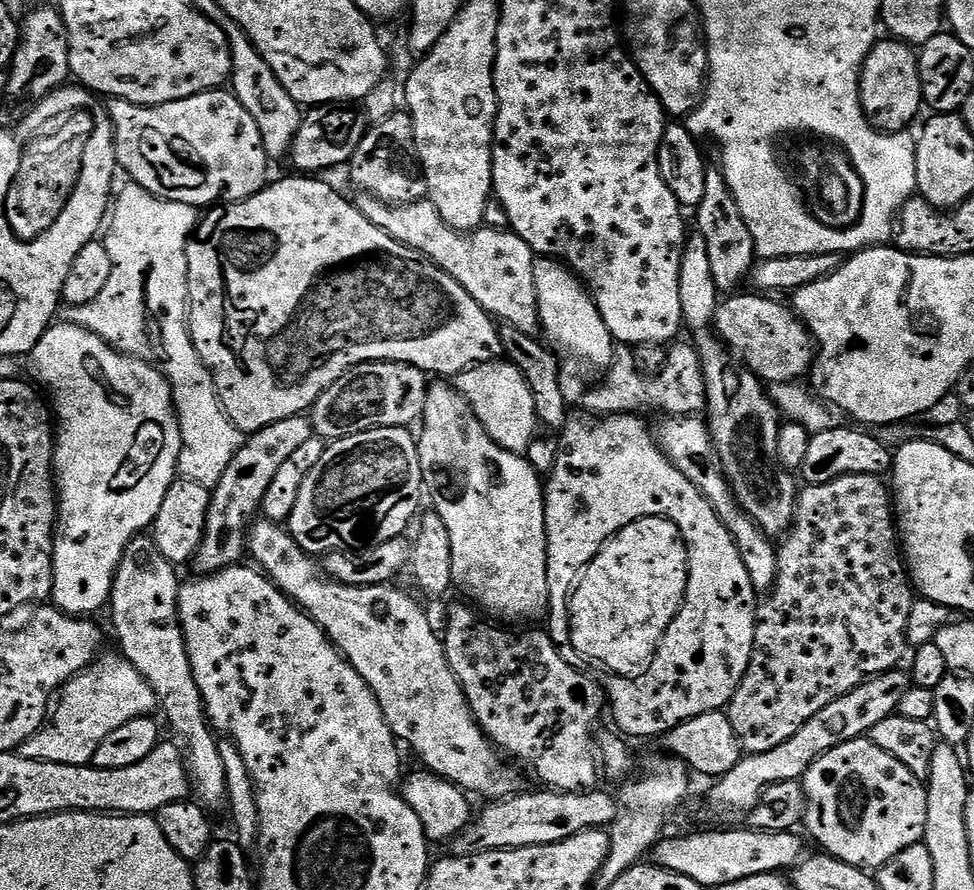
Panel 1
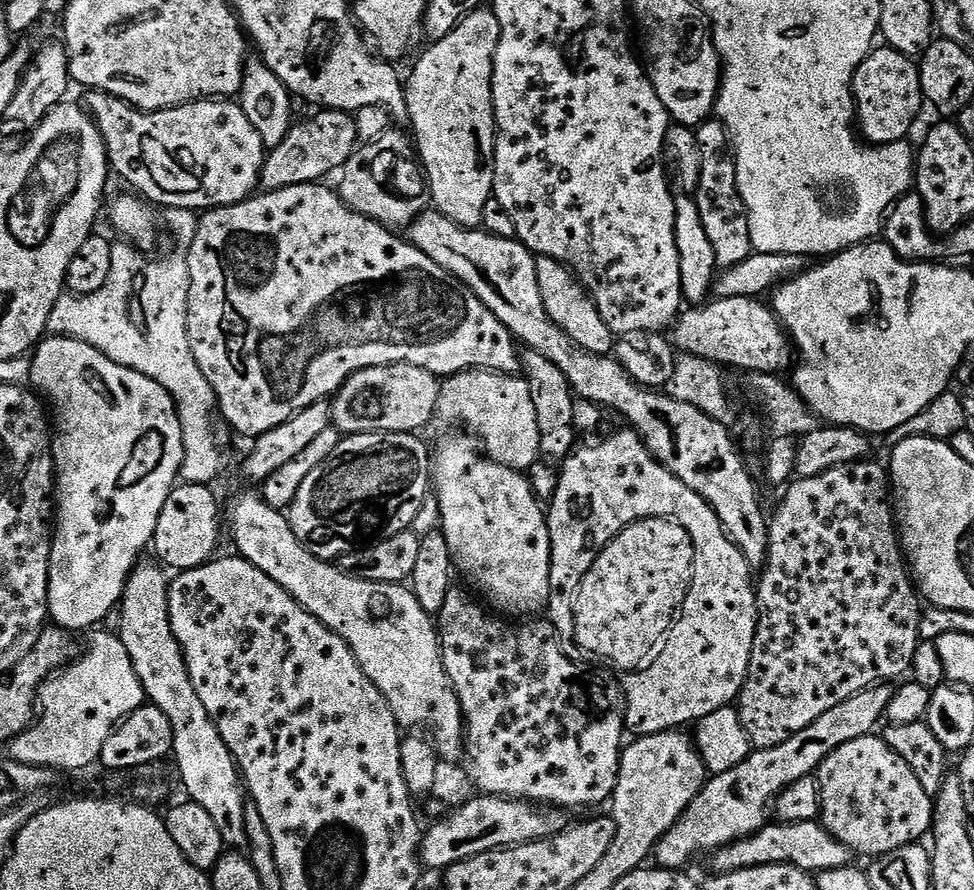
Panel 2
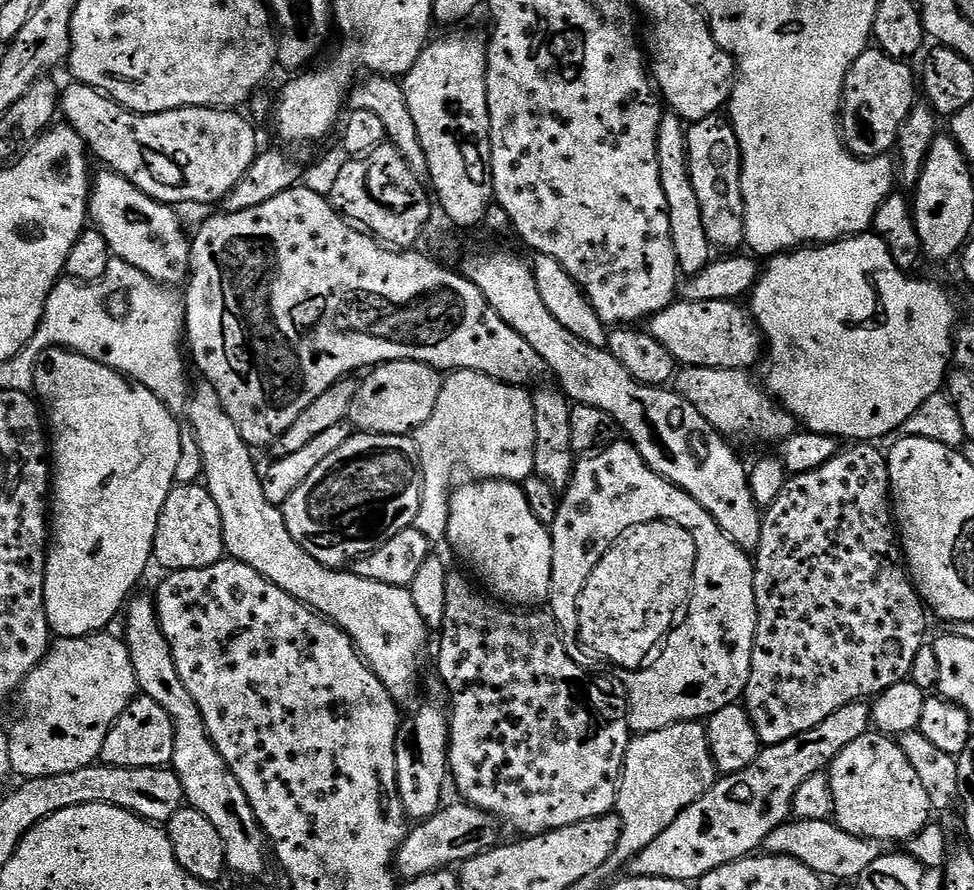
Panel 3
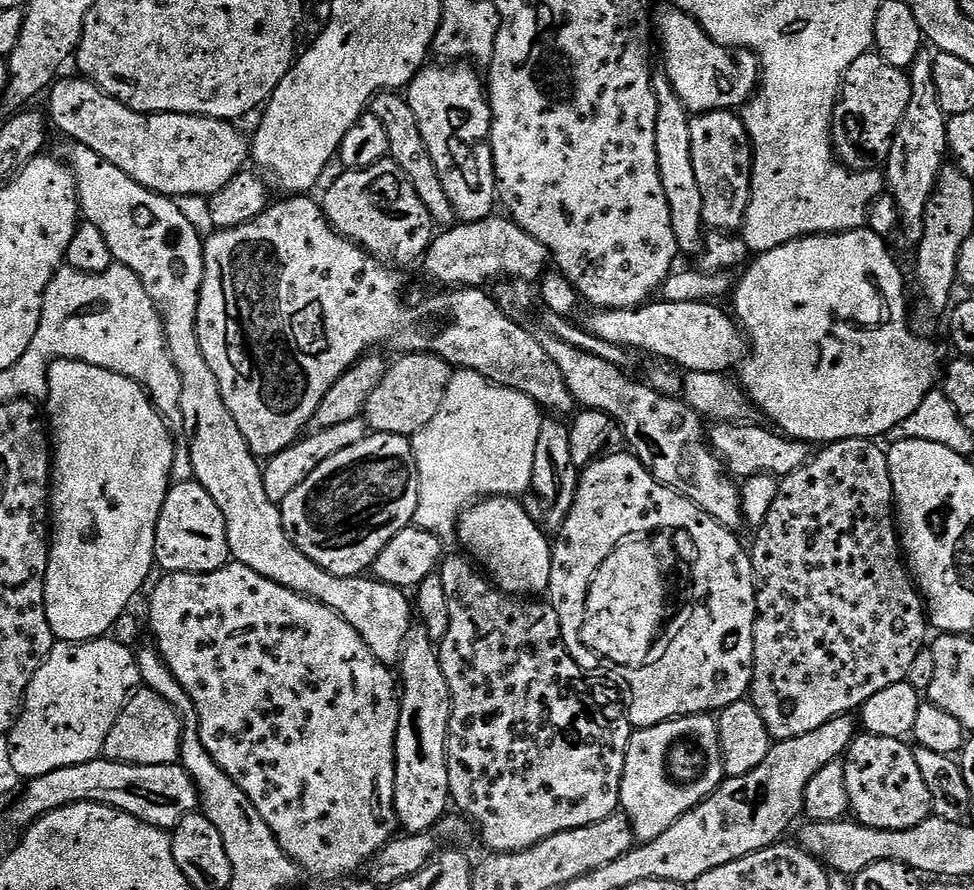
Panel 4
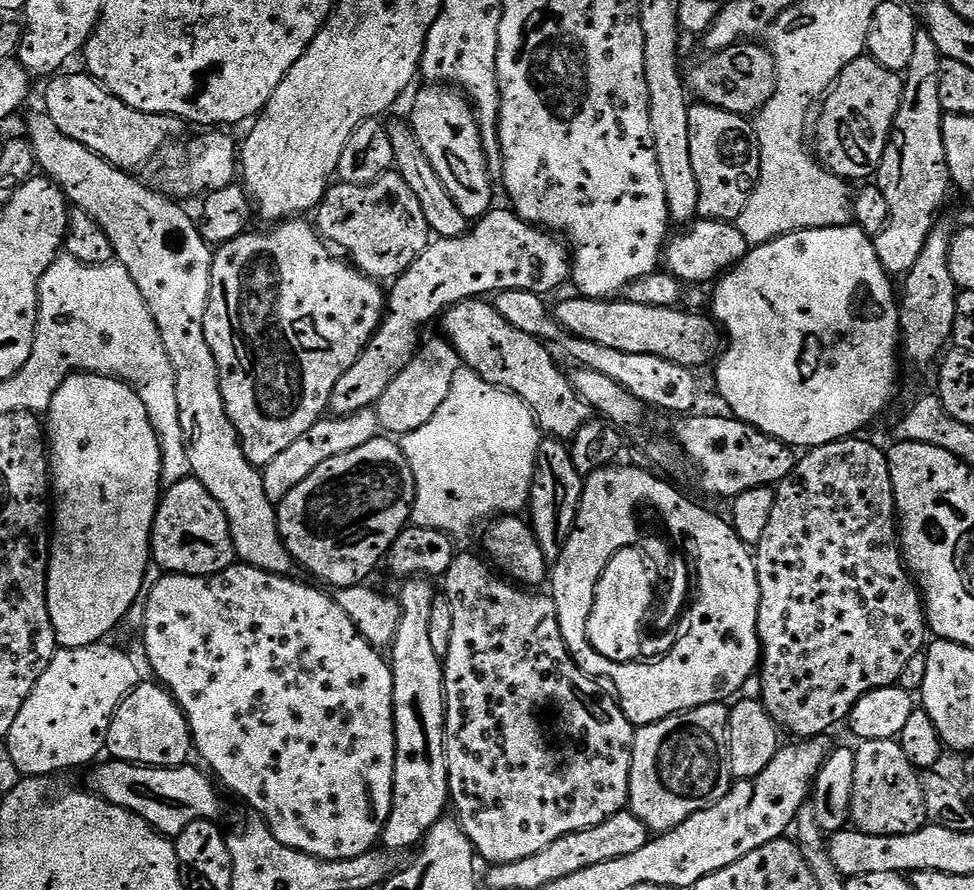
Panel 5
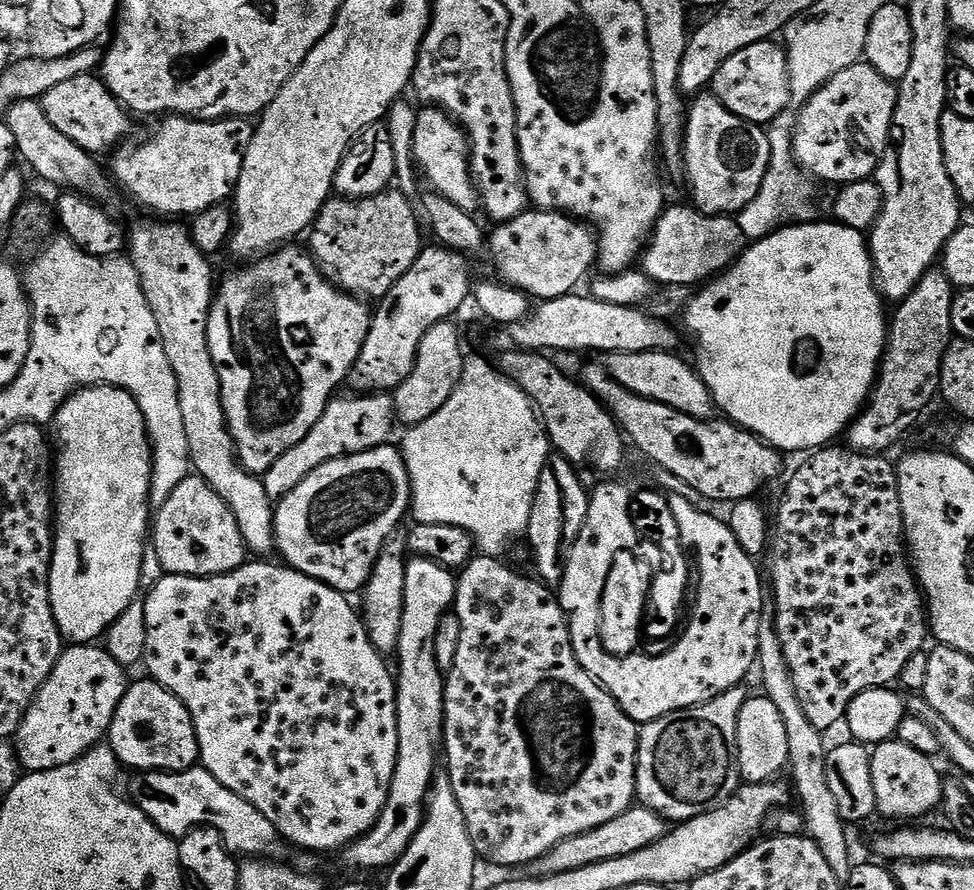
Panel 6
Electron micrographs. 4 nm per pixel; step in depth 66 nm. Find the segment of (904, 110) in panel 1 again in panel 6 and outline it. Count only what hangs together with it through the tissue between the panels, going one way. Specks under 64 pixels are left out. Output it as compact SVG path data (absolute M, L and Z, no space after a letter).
M866 62L850 66L842 70L842 74L834 74L834 78L823 84L808 99L807 104L799 109L800 117L798 115L795 117L792 153L796 156L796 163L809 177L817 181L825 180L828 184L836 184L835 186L869 179L880 165L880 159L888 148L888 135L892 129L897 91L897 85L893 81L878 74L878 70L874 70Z

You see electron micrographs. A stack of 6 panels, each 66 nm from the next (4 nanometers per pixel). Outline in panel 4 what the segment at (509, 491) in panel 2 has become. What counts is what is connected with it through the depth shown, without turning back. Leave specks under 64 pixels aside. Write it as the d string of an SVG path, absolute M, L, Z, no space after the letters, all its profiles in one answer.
M485 498L471 505L460 514L458 544L461 544L465 548L461 549L487 573L501 593L512 598L536 598L548 591L550 566L552 565L552 544L545 529L539 523L536 525L532 521L531 514L520 503L521 501L516 498Z

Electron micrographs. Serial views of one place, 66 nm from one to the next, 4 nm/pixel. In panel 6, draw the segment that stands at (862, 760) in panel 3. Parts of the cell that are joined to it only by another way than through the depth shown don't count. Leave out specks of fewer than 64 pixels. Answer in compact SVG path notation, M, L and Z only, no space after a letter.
M899 738L877 744L870 752L870 779L874 784L877 813L893 816L896 822L912 822L915 816L924 816L941 807L944 797L944 780L936 769L937 761L931 756L906 746Z

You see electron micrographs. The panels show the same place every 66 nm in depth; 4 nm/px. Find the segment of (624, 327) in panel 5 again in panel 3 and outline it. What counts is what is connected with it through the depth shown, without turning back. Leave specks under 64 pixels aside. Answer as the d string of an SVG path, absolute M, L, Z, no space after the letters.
M731 300L674 302L651 317L646 324L646 332L654 337L670 352L677 365L710 368L751 369L752 364L761 363L762 337L751 315L739 308L740 304Z

